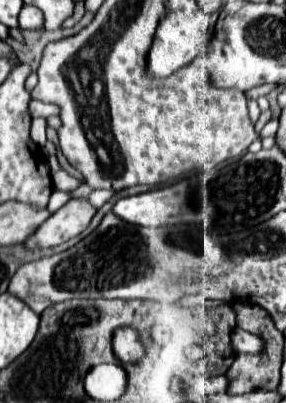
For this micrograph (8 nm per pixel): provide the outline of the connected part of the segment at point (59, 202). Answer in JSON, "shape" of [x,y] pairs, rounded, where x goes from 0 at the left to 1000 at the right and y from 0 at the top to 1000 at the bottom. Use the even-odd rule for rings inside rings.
{"shape":[[[189,471],[189,476],[182,476],[182,486],[175,486],[168,526],[175,526],[175,531],[189,531],[189,526],[196,526],[210,511],[224,511],[238,496],[245,496],[238,476],[210,476],[210,471]]]}

